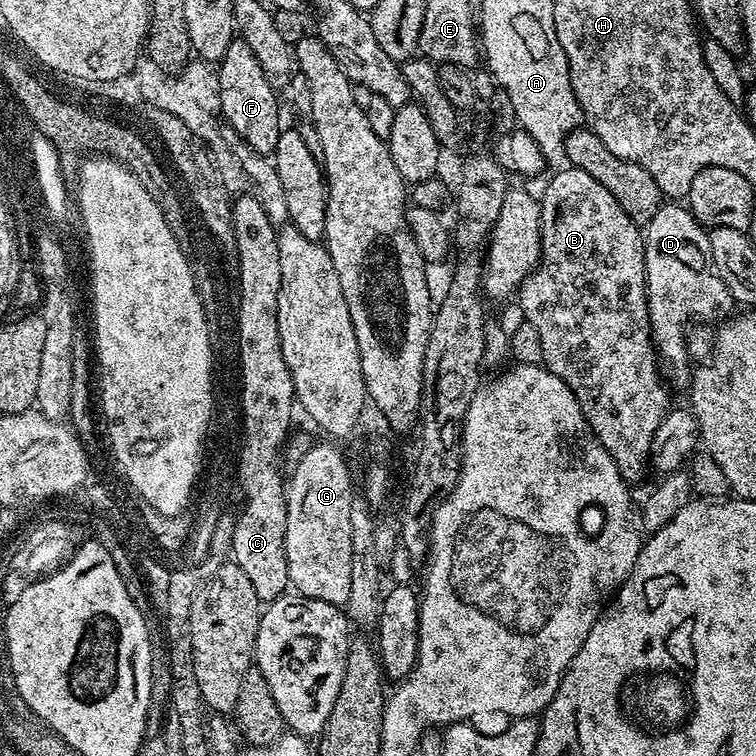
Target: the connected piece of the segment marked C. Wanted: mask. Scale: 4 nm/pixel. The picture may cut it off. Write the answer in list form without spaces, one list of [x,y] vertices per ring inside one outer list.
[[[249,194],[235,197],[231,205],[234,210],[234,234],[237,244],[237,266],[239,268],[241,309],[241,327],[243,328],[245,377],[242,380],[243,394],[242,431],[249,445],[244,454],[243,479],[239,485],[244,489],[244,508],[239,509],[234,528],[234,542],[230,549],[231,559],[242,566],[246,578],[254,586],[254,594],[262,602],[277,600],[289,591],[288,567],[286,566],[286,514],[288,497],[286,478],[280,474],[280,451],[284,448],[284,439],[288,436],[288,427],[292,424],[292,407],[297,407],[296,391],[286,358],[282,354],[282,342],[278,330],[278,294],[282,286],[282,262],[278,262],[278,228],[272,225],[268,212],[260,200]]]

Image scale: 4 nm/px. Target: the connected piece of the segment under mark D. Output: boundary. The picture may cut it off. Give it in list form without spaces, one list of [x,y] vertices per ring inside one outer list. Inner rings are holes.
[[[680,202],[661,203],[658,214],[650,218],[642,232],[652,342],[656,346],[659,359],[666,365],[670,380],[672,375],[673,385],[687,385],[690,380],[686,335],[689,331],[688,324],[695,320],[723,321],[734,308],[732,295],[726,290],[726,282],[722,282],[716,272],[708,234],[709,229],[698,223]]]

